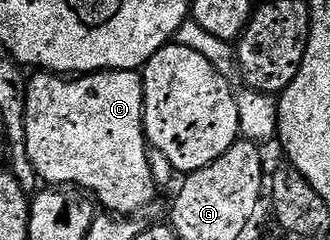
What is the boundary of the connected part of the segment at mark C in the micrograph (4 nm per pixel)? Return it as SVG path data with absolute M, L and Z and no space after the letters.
M102 70L99 74L85 74L83 76L61 76L59 74L54 74L51 72L36 72L27 79L28 81L28 99L26 100L26 112L25 112L25 122L26 122L26 138L28 140L28 148L30 154L30 160L33 161L33 166L36 169L39 177L43 179L46 183L51 184L56 188L66 188L62 186L81 186L84 190L89 190L90 193L96 194L96 198L105 206L103 208L105 211L111 212L116 216L136 216L139 215L139 210L144 210L152 201L156 198L156 178L152 175L152 162L148 159L148 154L150 155L150 143L144 132L144 76L140 70Z

